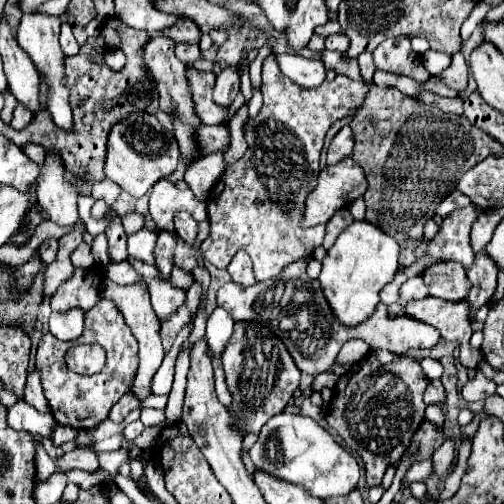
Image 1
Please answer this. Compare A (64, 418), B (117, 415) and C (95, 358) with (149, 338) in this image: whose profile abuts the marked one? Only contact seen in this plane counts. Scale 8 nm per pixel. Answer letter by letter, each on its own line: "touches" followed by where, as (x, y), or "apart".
A: touches (131, 332)
B: touches (135, 395)
C: apart

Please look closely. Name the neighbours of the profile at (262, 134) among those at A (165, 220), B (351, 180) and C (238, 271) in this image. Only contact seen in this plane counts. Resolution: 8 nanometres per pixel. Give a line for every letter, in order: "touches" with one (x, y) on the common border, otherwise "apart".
A: touches (207, 209)
B: touches (304, 206)
C: touches (249, 258)

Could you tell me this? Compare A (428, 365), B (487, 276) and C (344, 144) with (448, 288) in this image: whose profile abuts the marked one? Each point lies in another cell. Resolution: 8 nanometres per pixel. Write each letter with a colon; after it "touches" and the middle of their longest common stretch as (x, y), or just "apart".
A: apart
B: touches (470, 284)
C: apart

